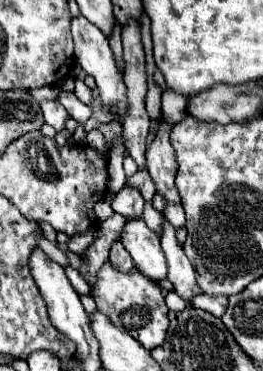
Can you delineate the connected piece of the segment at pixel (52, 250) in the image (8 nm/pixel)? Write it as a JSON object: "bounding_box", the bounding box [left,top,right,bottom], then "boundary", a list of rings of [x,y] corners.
{"bounding_box":[37,235,69,267],"boundary":[[[37,235],[37,245],[55,261],[55,263],[59,263],[59,265],[63,265],[63,267],[67,267],[69,263],[67,263],[67,257],[65,257],[65,253],[61,251],[61,249],[57,249],[51,241],[47,241],[47,237],[45,235]]]}

